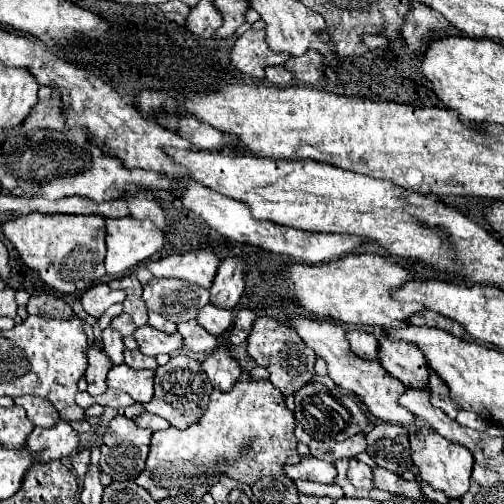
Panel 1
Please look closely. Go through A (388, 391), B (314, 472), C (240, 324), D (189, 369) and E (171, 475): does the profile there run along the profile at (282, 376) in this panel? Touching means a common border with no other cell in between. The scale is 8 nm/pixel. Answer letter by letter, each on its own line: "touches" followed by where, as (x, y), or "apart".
A: touches (301, 338)
B: apart
C: touches (250, 329)
D: apart
E: touches (277, 388)

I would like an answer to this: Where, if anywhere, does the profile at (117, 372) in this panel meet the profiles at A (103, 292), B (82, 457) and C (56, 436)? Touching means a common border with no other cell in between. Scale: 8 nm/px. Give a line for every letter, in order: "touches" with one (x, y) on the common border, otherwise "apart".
A: apart
B: apart
C: apart

